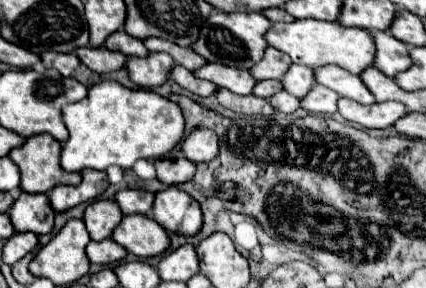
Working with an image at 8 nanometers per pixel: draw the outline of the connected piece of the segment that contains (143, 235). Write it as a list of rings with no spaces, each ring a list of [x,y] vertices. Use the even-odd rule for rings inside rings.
[[[144,214],[124,216],[122,222],[114,228],[112,240],[140,258],[164,254],[170,246],[168,232]]]

